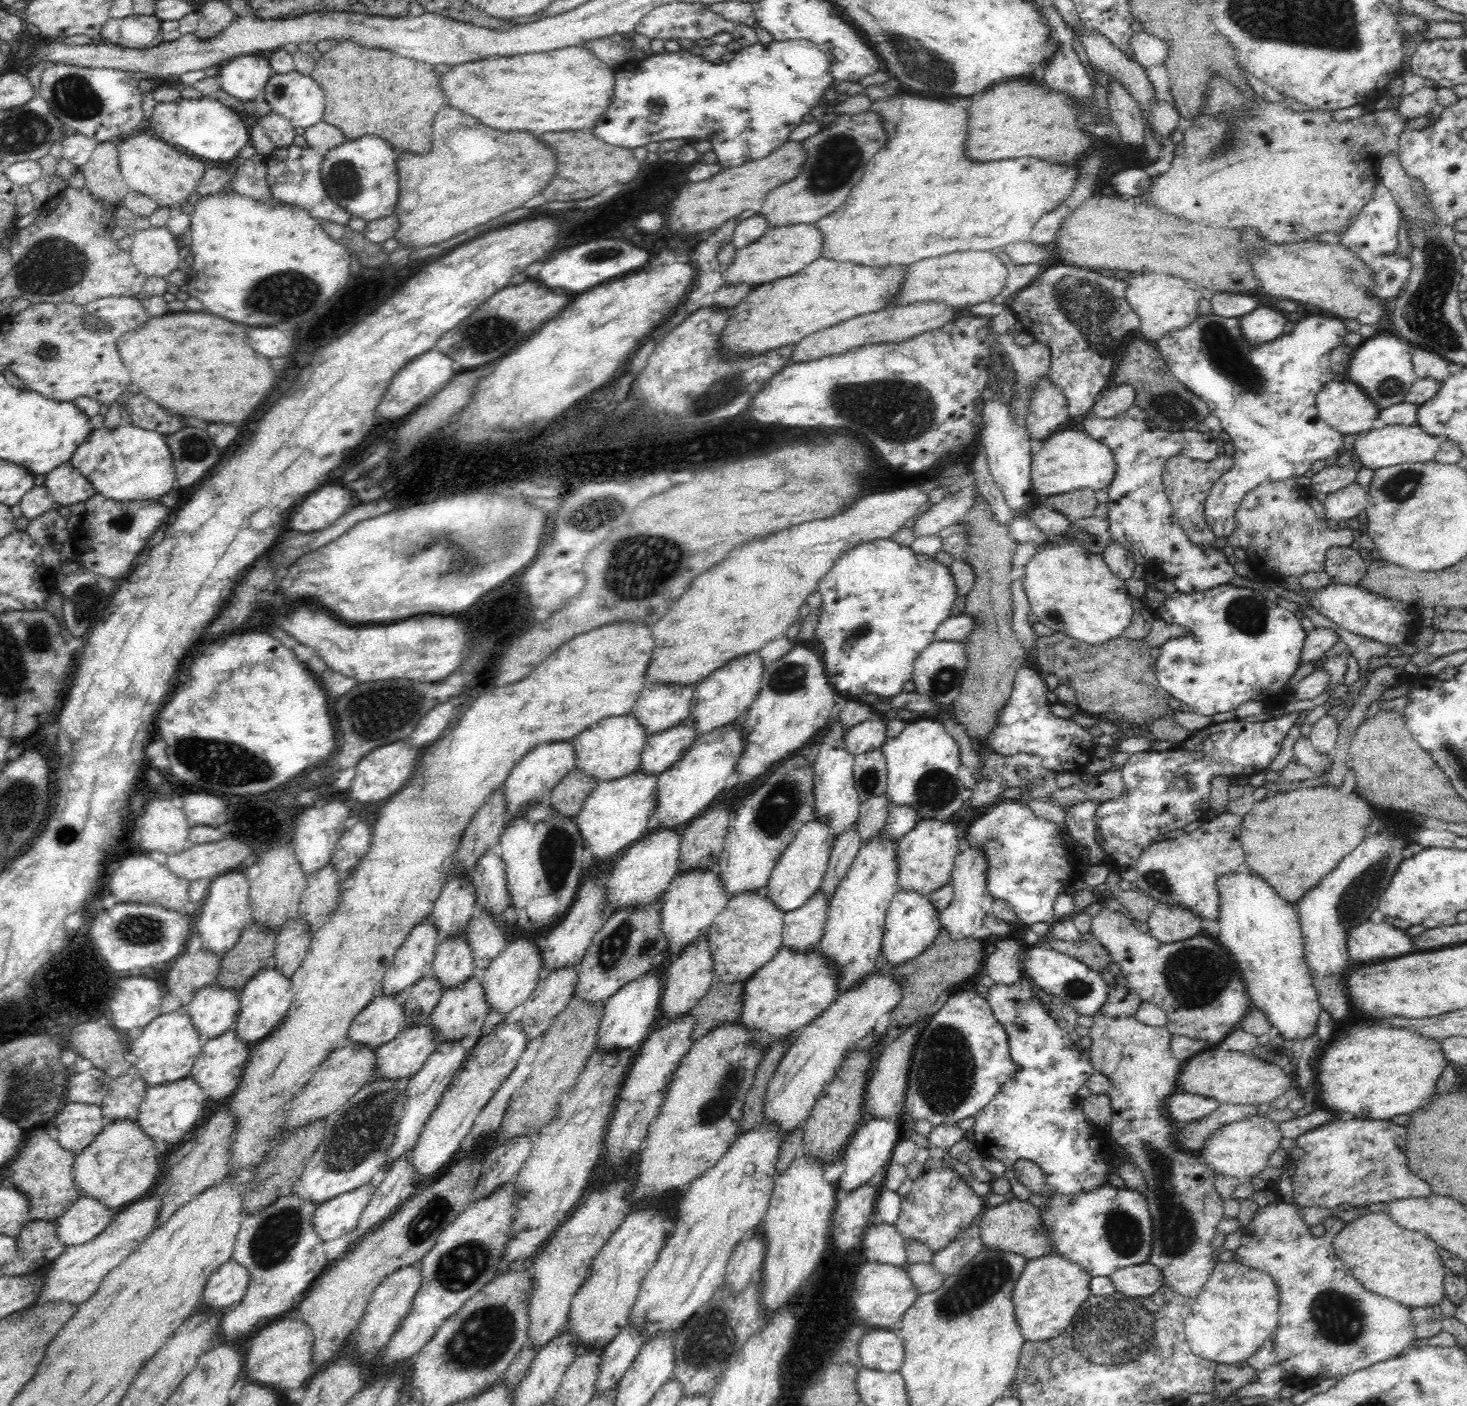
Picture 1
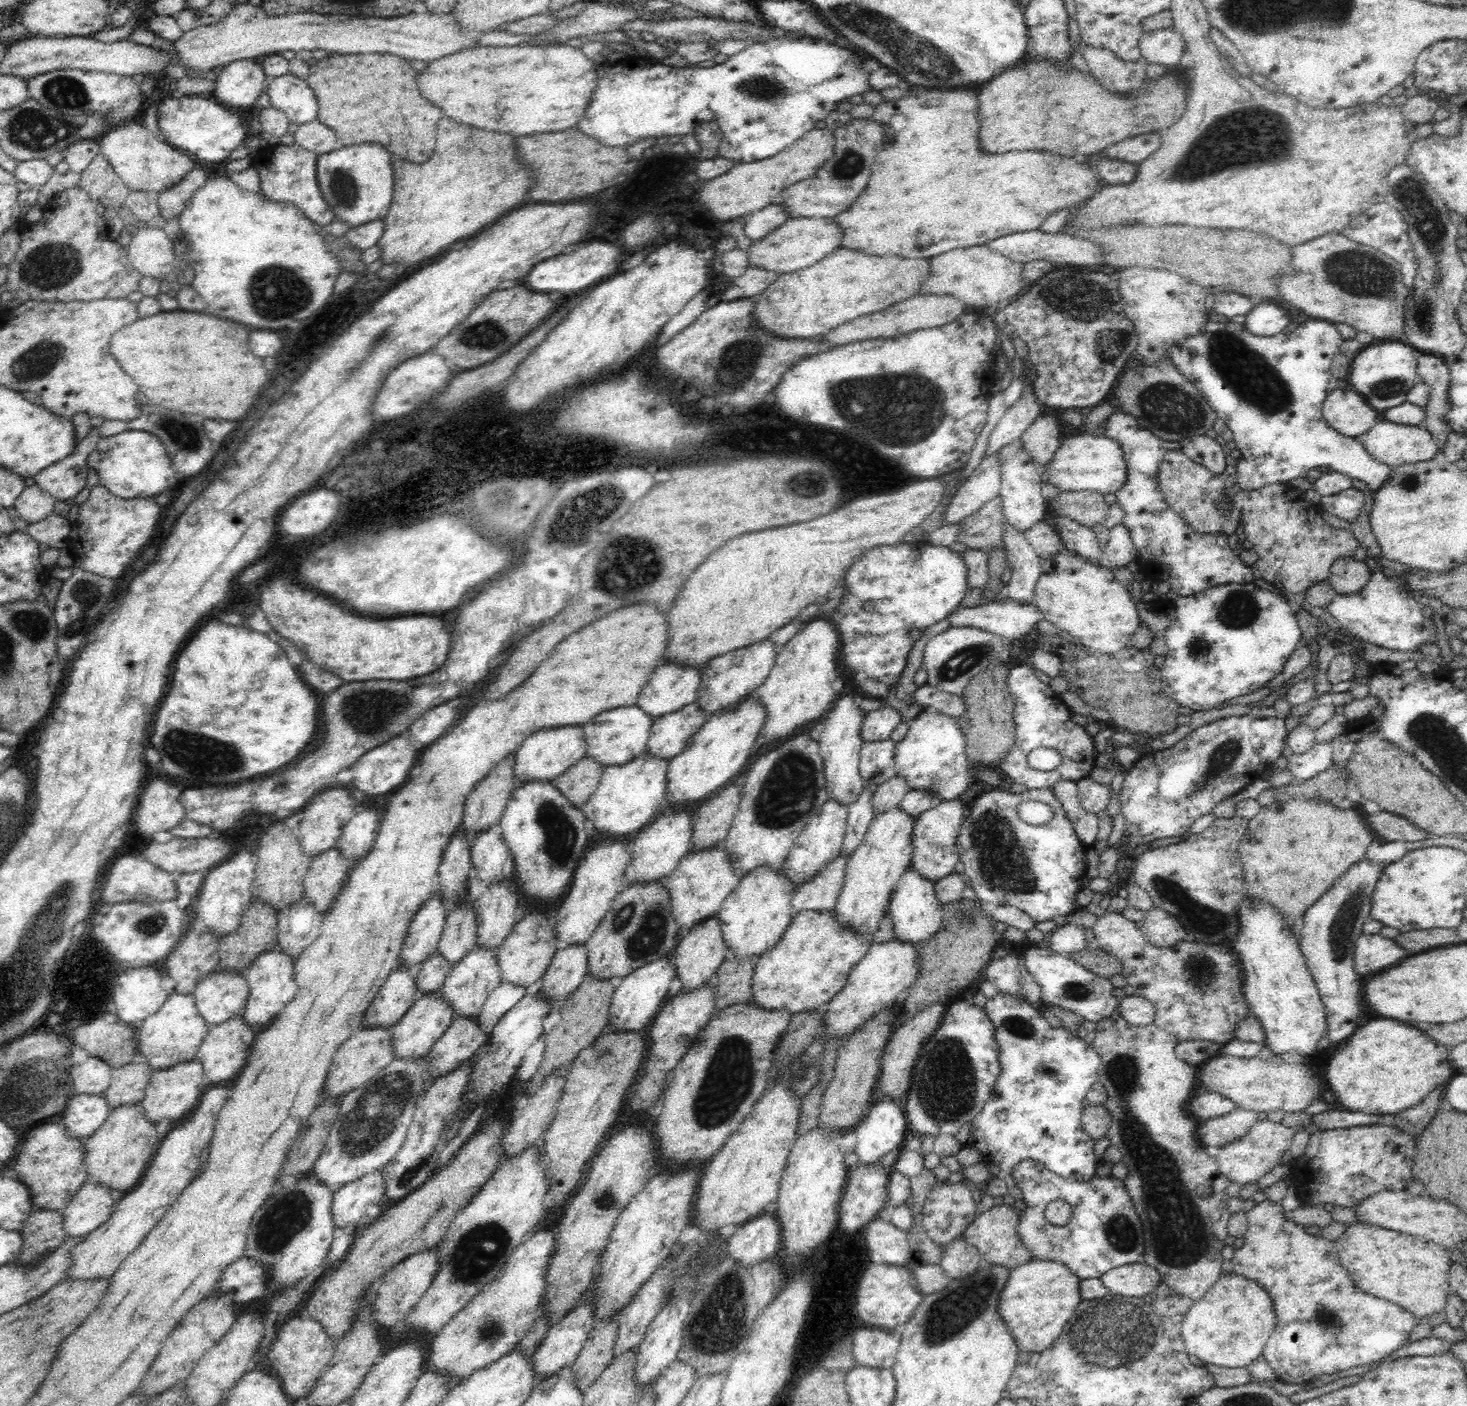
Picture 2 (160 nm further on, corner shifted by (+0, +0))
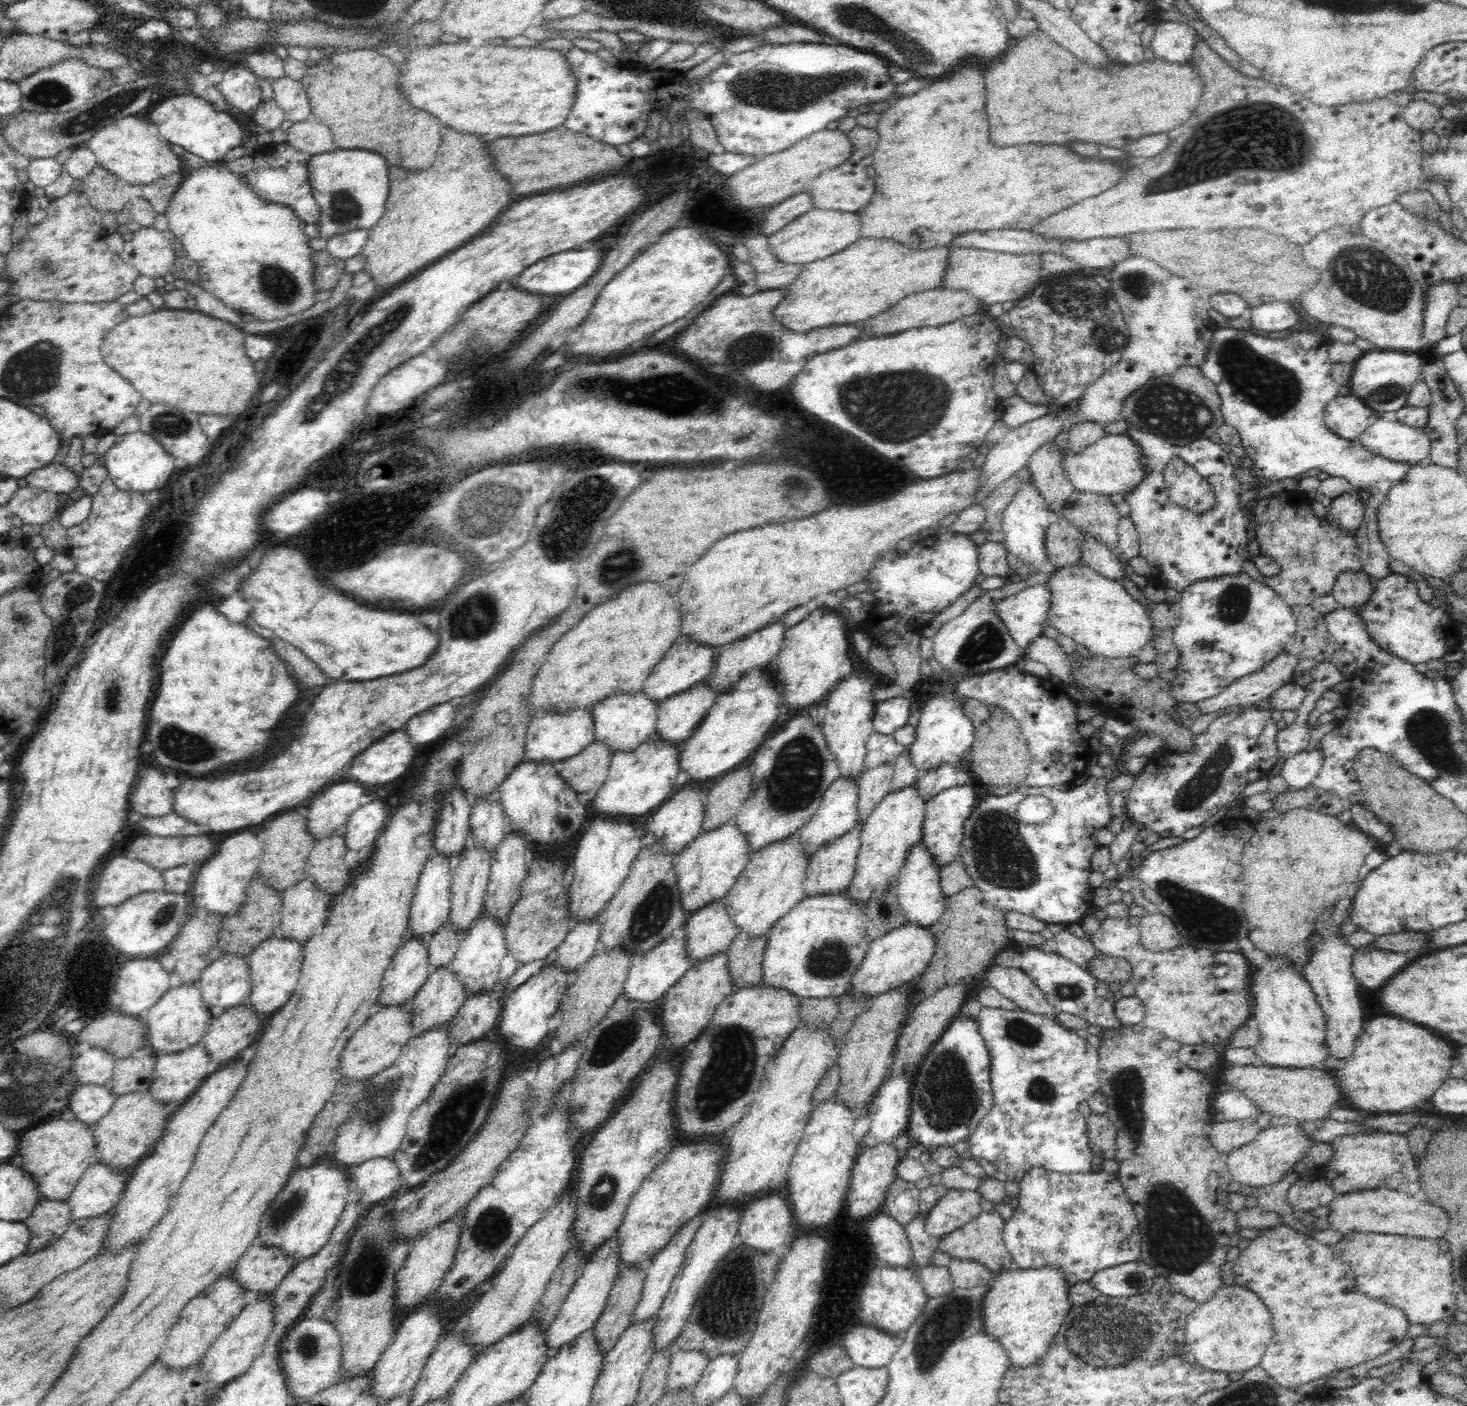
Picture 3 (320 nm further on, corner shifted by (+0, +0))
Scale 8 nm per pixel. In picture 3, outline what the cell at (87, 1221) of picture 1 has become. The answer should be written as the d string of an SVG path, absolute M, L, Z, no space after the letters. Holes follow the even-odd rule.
M100 1161L92 1163L67 1198L72 1219L98 1218L114 1209L120 1200L130 1171L112 1169Z

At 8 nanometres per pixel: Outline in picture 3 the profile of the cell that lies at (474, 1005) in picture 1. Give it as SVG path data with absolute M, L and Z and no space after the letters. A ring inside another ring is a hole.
M482 911L480 916L472 922L470 930L462 937L460 946L452 960L452 971L456 979L464 983L466 994L483 993L494 988L497 984L500 962L508 955L506 949L505 926L488 911Z

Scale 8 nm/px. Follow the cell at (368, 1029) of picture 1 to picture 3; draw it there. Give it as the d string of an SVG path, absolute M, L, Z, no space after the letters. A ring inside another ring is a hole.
M418 938L404 941L385 970L379 996L381 1007L402 1006L414 998L430 974L426 942Z

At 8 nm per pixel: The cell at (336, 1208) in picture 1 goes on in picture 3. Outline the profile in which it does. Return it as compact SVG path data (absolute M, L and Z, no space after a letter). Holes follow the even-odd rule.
M393 1157L373 1158L352 1167L349 1178L360 1192L358 1203L371 1208L390 1200L394 1188L400 1184L400 1169Z

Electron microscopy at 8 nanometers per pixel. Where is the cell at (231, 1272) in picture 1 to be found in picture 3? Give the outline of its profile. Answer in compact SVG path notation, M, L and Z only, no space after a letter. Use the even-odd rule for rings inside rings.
M257 1242L248 1247L231 1272L246 1291L271 1294L294 1265L294 1259L280 1247Z

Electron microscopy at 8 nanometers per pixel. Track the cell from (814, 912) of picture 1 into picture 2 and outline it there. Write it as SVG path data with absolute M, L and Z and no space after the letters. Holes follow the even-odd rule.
M840 854L811 879L800 883L792 895L792 917L804 911L832 911L844 886L847 856Z

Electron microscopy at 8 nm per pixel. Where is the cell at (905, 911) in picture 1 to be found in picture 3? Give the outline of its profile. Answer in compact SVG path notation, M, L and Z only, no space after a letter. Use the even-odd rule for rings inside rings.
M922 842L914 845L907 855L907 862L896 879L896 897L900 908L904 909L906 921L929 928L942 916L947 905L947 896L940 886L941 867L934 861L932 851Z

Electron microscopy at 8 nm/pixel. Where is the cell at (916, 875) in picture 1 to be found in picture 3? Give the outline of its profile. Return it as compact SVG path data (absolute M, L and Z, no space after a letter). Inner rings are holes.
M964 778L961 783L936 794L926 804L925 820L923 825L923 838L921 842L932 851L936 864L941 868L950 862L956 862L964 835L964 824L972 815L978 800L976 788Z

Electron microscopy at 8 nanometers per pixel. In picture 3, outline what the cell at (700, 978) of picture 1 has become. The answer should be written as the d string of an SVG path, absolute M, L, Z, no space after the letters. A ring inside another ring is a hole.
M724 899L711 902L688 916L686 951L690 961L703 961L726 951L737 938L737 927L728 915Z

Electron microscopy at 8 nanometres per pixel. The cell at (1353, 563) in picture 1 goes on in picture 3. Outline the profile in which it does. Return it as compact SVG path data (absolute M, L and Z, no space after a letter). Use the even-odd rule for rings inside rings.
M1346 570L1338 575L1331 594L1335 596L1339 608L1354 611L1354 608L1369 602L1372 592L1372 580L1363 570Z

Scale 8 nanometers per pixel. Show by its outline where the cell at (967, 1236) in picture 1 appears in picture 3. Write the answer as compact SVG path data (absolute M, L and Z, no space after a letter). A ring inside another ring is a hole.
M951 1258L947 1267L955 1289L989 1285L994 1276L986 1266L973 1260Z

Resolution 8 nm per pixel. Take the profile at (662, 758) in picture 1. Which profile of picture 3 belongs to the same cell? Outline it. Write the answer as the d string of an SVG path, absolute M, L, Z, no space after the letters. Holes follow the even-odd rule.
M704 680L683 693L659 702L656 724L658 737L668 743L684 744L706 718L718 695L712 685Z

